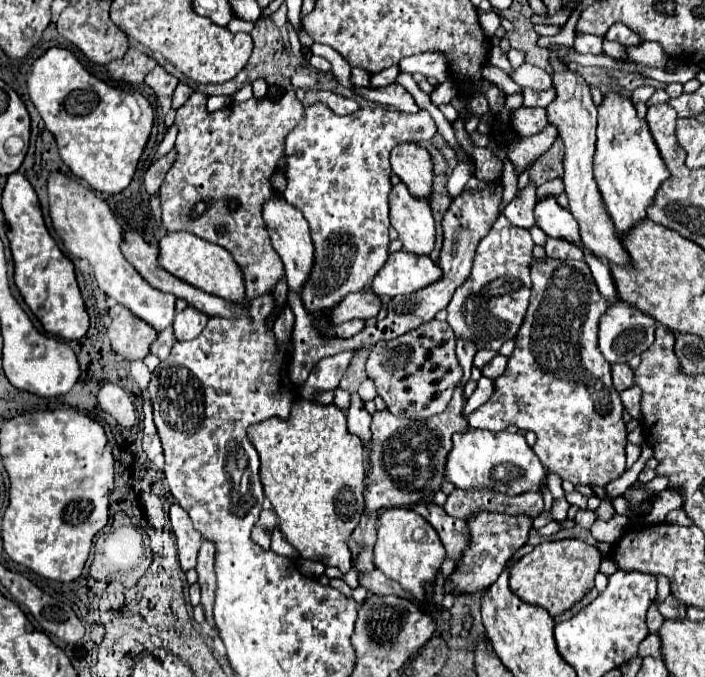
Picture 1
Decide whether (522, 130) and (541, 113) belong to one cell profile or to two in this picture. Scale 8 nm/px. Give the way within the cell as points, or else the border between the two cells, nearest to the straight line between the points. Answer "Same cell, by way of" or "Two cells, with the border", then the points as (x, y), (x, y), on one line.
Same cell, by way of (529, 123)

